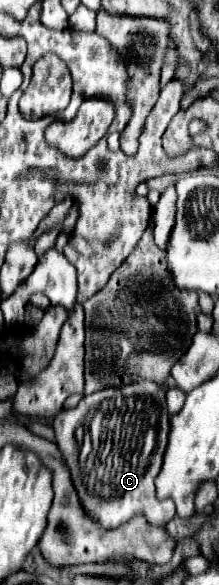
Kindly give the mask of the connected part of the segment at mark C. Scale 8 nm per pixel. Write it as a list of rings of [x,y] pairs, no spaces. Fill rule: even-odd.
[[[140,380],[128,386],[120,386],[120,388],[104,388],[100,392],[88,394],[84,396],[76,408],[72,410],[62,410],[56,420],[54,420],[54,432],[56,432],[56,444],[70,468],[72,480],[74,480],[74,488],[78,492],[80,504],[84,508],[84,512],[92,518],[98,520],[104,528],[116,528],[124,522],[128,522],[134,516],[146,516],[146,520],[150,520],[150,524],[162,524],[166,526],[172,518],[174,518],[174,502],[172,500],[158,500],[154,494],[154,478],[160,472],[162,466],[162,456],[168,444],[168,408],[166,408],[166,386],[154,384],[150,380]],[[90,420],[92,424],[102,424],[100,428],[100,438],[92,436],[92,452],[88,454],[86,462],[80,462],[80,448],[76,442],[76,422],[86,422]]]

